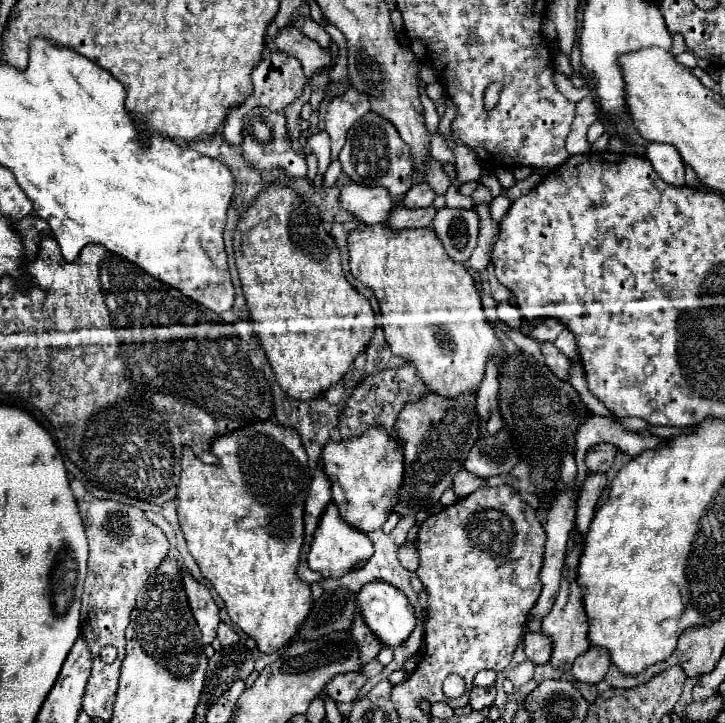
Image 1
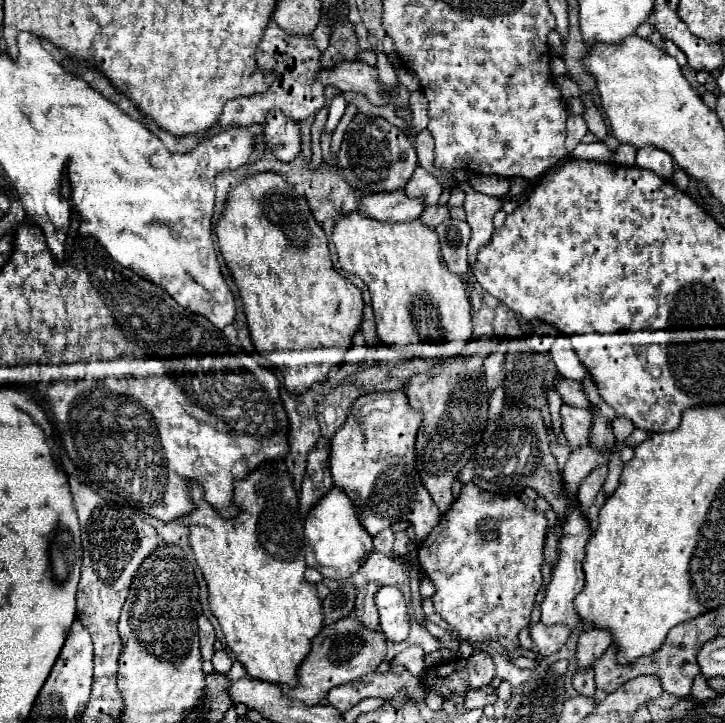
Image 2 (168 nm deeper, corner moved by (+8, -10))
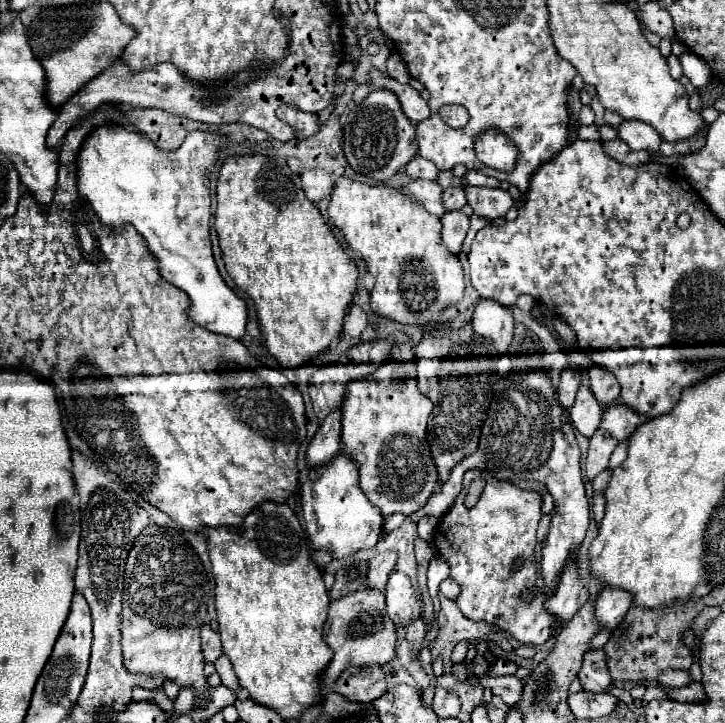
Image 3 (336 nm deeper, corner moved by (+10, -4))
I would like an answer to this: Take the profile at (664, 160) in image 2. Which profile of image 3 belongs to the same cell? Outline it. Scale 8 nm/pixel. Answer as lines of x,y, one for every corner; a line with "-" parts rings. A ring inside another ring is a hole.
622,122
618,128
618,136
632,148
632,150
646,150
656,154
660,150
662,138
656,130
650,130
644,122

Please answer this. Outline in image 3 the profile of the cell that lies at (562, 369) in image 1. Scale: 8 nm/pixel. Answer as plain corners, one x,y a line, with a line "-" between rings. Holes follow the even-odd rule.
586,372
582,374
580,392
576,394
576,402
568,410
568,414
572,418
572,424
578,428
578,432
584,434
586,438
590,438
594,434
594,430
598,428
602,410
600,410
598,402
594,402
594,394
590,392
590,382
586,378

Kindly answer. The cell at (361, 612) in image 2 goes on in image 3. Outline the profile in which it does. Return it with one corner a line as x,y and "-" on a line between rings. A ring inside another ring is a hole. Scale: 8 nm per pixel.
378,554
376,558
372,558
368,566
366,588
384,590
386,580
392,574
392,570
394,570
394,554

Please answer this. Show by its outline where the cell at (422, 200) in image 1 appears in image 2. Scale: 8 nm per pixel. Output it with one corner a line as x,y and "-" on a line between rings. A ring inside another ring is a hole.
418,166
416,172
412,174
412,178
408,180
408,184
404,186
404,192
410,198
424,200
426,206
434,206
434,204
438,204
438,198
442,194
442,184
436,176
432,176
422,166

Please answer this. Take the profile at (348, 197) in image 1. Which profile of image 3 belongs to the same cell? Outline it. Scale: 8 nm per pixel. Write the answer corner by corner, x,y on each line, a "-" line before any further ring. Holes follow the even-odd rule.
412,180
406,186
400,188
404,194
412,196
416,202
420,202
430,214
434,216
444,216
446,210
442,206
442,188
438,182
430,182
430,180

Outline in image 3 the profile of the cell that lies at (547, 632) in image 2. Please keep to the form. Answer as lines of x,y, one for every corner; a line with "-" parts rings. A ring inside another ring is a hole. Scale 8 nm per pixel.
572,562
566,566
558,590
548,598
548,602
544,602
544,608
562,628
574,618
574,614
586,604
586,600
588,600
588,588
582,586
576,562

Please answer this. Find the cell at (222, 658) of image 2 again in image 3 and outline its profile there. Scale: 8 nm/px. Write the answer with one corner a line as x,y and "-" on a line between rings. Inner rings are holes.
222,654
222,656
214,662
214,666
216,666
216,672
220,674
224,686
228,686
228,688
232,688
232,690
238,690
238,688
240,688
240,686
238,686
238,678
236,678
236,674
234,674
234,670
232,670
232,664
230,664
230,660
226,658
226,654

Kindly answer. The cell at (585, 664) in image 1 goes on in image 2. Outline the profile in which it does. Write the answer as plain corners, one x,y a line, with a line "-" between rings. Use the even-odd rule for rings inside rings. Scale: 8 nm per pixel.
588,624
578,638
578,652
576,652
578,668
592,666
594,660
598,660
610,644
612,644
612,636
608,636
604,628
590,628

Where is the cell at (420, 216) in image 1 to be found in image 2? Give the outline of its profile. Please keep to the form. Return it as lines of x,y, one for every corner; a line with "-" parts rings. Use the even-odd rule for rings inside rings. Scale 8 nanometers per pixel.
446,204
446,206
432,206
432,208
426,208
424,210
424,214
420,216
420,220
424,222
424,224
428,224
430,228
436,228
440,222
444,222
446,218
448,218
448,210
450,210
450,206

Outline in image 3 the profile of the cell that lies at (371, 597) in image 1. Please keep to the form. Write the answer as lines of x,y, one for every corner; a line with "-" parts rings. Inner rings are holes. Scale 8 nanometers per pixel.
392,572
384,592
386,592
386,612
388,618
394,622
394,626
408,626
420,614
416,592
406,574

